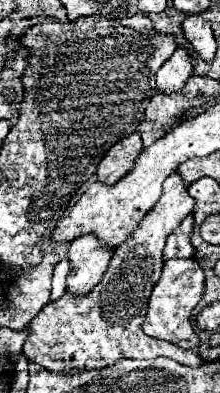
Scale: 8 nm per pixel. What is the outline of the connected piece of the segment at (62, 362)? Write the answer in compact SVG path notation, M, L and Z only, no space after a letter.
M171 174L163 184L163 196L153 206L153 212L149 212L149 216L141 220L141 228L133 232L123 248L113 252L101 284L97 284L97 288L93 288L89 296L77 298L65 292L57 302L47 304L27 326L29 340L23 346L23 354L41 368L57 374L101 370L113 366L123 358L151 360L157 356L167 356L191 368L201 366L197 352L177 348L175 344L169 344L165 340L153 340L141 330L147 312L147 300L161 276L161 254L165 240L177 228L177 224L181 224L181 220L193 212L193 206L193 198L189 196L179 174Z

